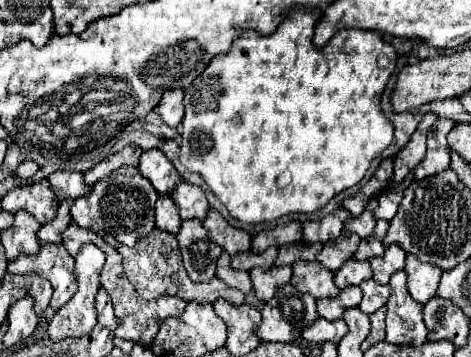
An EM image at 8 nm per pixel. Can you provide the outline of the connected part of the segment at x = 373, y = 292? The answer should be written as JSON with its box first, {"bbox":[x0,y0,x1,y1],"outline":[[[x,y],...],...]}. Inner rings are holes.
{"bbox":[360,279,390,315],"outline":[[[368,279],[368,281],[360,283],[360,287],[364,291],[364,299],[360,303],[360,311],[370,315],[376,309],[380,309],[382,305],[386,305],[386,301],[390,297],[390,287],[388,285],[378,285],[374,279]]]}

